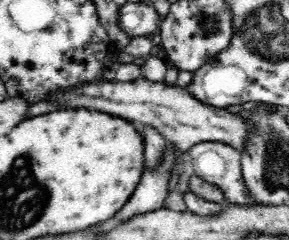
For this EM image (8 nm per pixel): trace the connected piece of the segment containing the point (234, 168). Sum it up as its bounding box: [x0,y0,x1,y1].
[187,141,254,204]

